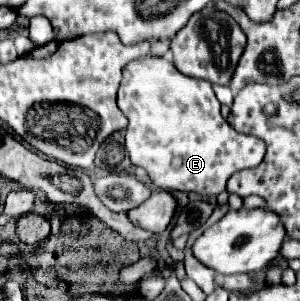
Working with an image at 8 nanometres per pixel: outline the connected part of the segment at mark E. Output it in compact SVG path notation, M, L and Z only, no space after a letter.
M146 56L130 62L116 104L128 118L126 152L132 164L144 168L160 190L218 196L234 172L254 168L264 158L262 140L236 132L220 114L212 84L182 76L166 58Z

